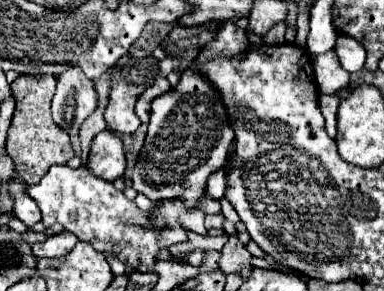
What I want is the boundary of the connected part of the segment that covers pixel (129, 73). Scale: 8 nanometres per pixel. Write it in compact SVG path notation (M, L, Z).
M131 48L115 66L113 72L113 88L111 88L111 96L109 96L109 104L105 108L105 122L107 128L115 134L133 134L139 128L139 118L135 114L135 102L139 98L139 94L143 94L143 90L147 90L147 86L151 86L153 78L159 74L157 70L157 60L153 60L151 52L143 50L143 48Z

